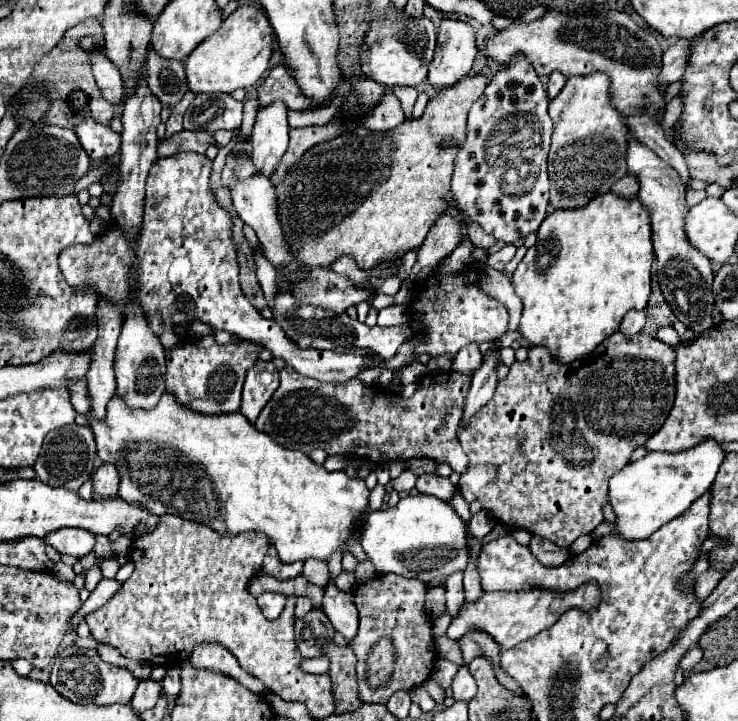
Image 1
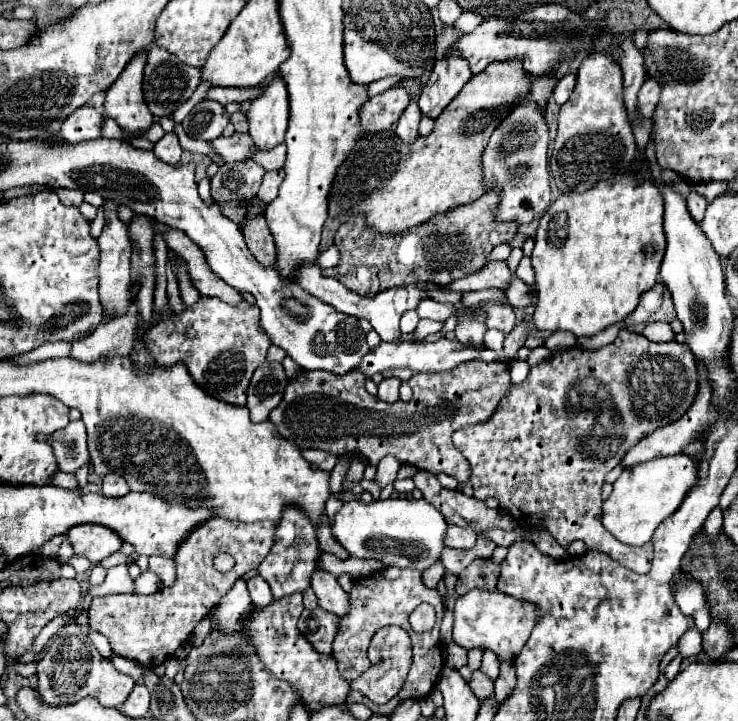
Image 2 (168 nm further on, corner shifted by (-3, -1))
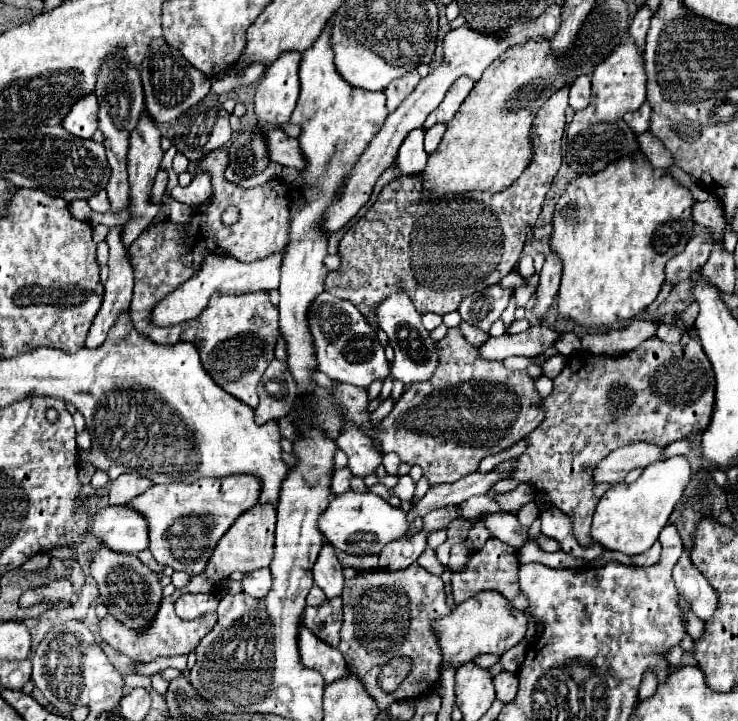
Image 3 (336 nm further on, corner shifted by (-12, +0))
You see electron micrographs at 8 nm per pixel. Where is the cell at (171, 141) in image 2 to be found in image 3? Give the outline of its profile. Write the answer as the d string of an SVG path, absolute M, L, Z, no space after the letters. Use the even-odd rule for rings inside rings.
M158 169L156 179L154 179L154 189L152 189L152 195L156 197L156 203L162 201L162 195L166 191L166 183L168 183L168 171L166 169Z

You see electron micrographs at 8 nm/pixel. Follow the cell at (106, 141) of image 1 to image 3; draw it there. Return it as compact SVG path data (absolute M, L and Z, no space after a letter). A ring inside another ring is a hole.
M82 97L64 117L62 127L82 139L90 139L98 129L98 101L96 97Z

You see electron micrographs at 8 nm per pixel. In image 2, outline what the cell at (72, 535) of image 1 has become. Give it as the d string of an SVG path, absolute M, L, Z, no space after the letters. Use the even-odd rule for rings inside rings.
M73 526L69 530L69 540L73 550L93 564L99 564L103 558L111 556L123 546L123 540L115 534L115 530L107 530L107 526Z

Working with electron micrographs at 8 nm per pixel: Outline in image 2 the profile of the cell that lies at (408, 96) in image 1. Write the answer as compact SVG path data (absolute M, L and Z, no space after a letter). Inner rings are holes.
M411 100L411 104L407 106L407 110L403 112L403 116L401 116L401 118L399 118L399 122L397 122L397 128L395 128L397 138L401 138L401 142L411 144L411 142L419 136L419 134L417 134L419 120L421 120L419 106L417 106L417 102L415 102L415 100Z

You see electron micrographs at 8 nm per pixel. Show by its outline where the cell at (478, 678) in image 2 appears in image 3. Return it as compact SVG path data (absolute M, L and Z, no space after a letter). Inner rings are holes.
M498 673L492 681L494 681L494 689L496 689L496 699L510 703L518 689L518 677L512 673Z

